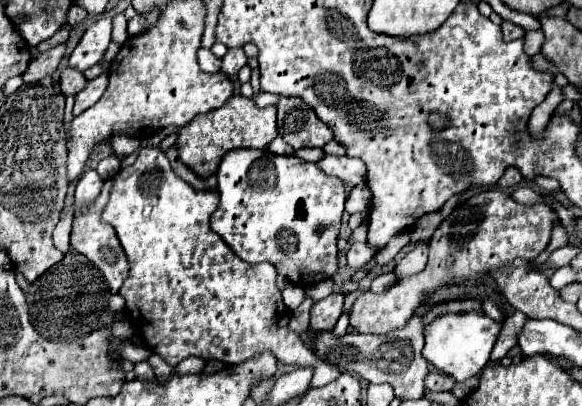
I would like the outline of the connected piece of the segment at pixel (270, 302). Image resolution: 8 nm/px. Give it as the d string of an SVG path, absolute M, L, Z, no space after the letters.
M142 148L136 162L118 170L112 178L110 200L102 212L102 222L114 226L128 256L130 276L122 284L120 294L126 298L126 310L132 320L136 320L134 326L144 336L148 348L162 356L170 366L176 366L188 356L240 364L254 354L272 350L282 364L314 366L314 388L334 382L342 372L318 360L312 350L302 344L300 336L288 328L292 310L286 308L282 294L276 288L276 268L268 262L248 264L240 260L222 238L210 230L208 222L216 206L218 194L196 192L172 172L170 160L158 148Z

